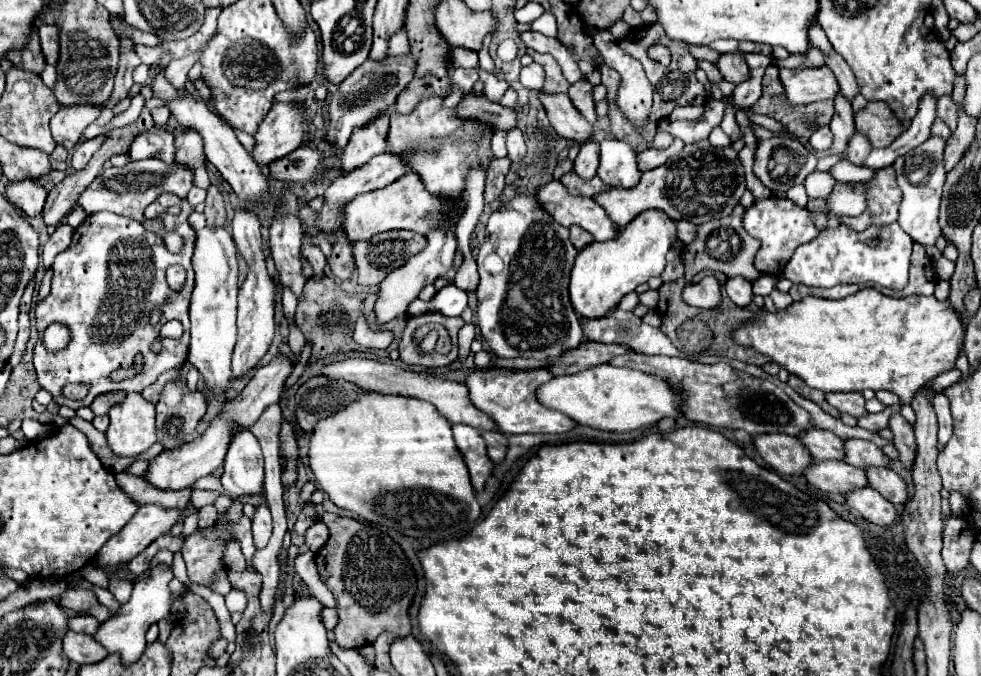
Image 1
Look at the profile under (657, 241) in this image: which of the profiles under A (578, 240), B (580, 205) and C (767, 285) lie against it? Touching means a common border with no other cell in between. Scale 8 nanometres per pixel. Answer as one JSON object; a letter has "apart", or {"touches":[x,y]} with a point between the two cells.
{"A":{"touches":[586,245]},"B":{"touches":[609,239]},"C":"apart"}

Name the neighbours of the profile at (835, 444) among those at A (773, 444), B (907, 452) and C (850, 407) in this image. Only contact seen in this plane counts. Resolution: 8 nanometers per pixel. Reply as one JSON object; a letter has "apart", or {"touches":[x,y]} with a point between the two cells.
{"A":{"touches":[806,448]},"B":"apart","C":"apart"}

